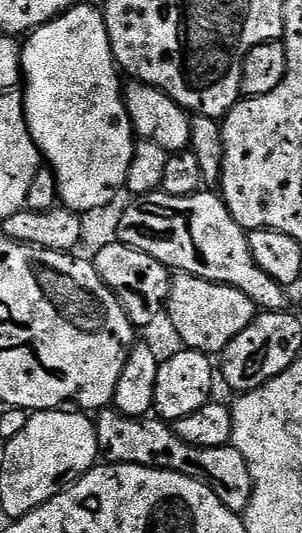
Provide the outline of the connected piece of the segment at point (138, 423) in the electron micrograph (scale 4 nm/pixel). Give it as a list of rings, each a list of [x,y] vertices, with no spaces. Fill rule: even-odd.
[[[112,406],[99,413],[94,420],[98,434],[100,456],[110,464],[137,464],[147,468],[161,468],[182,474],[186,478],[194,478],[202,482],[202,486],[210,486],[214,494],[230,511],[243,514],[252,501],[252,479],[250,466],[246,466],[246,458],[238,454],[231,446],[226,448],[199,448],[193,444],[182,442],[178,438],[175,427],[159,418],[136,419],[126,417]]]

